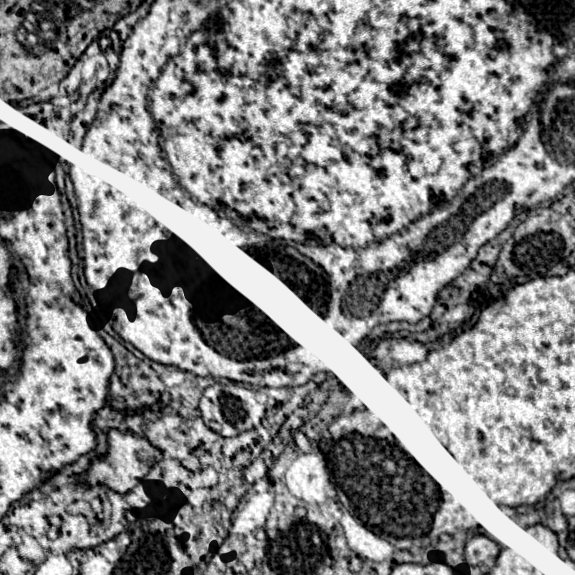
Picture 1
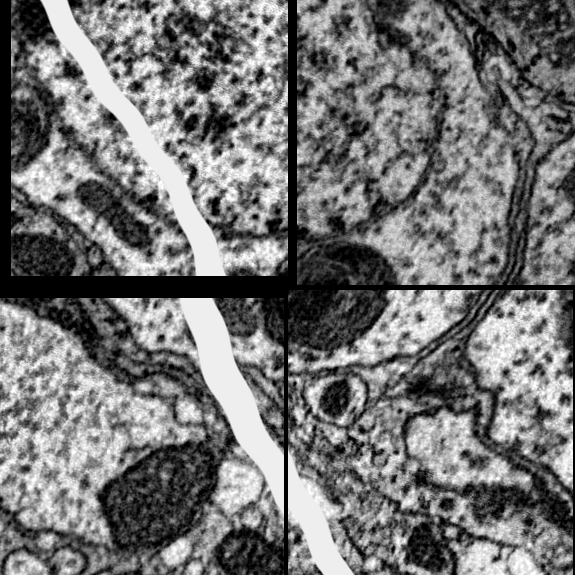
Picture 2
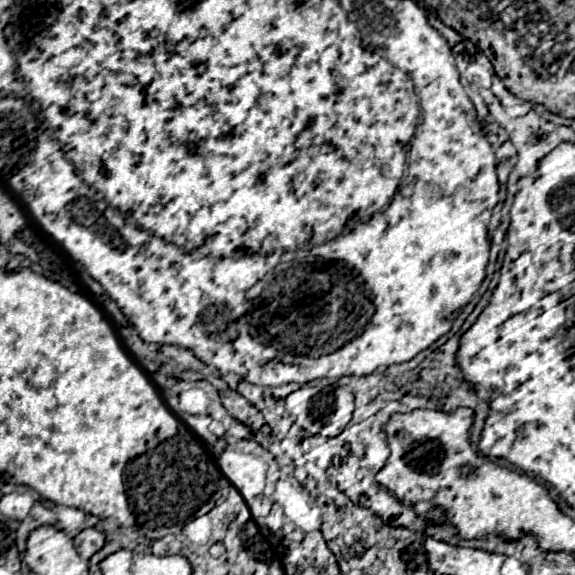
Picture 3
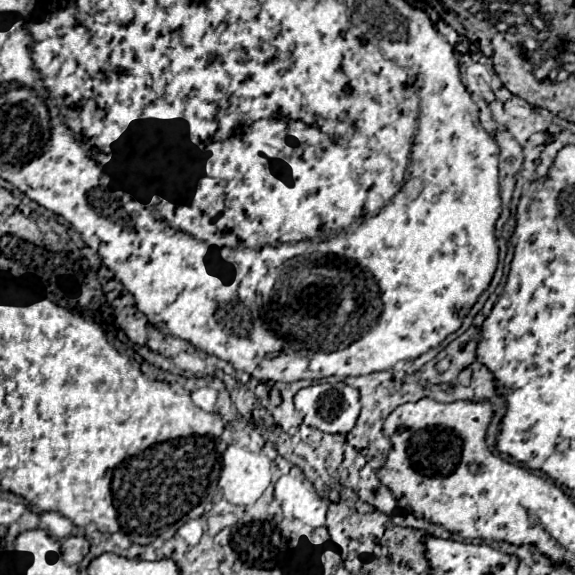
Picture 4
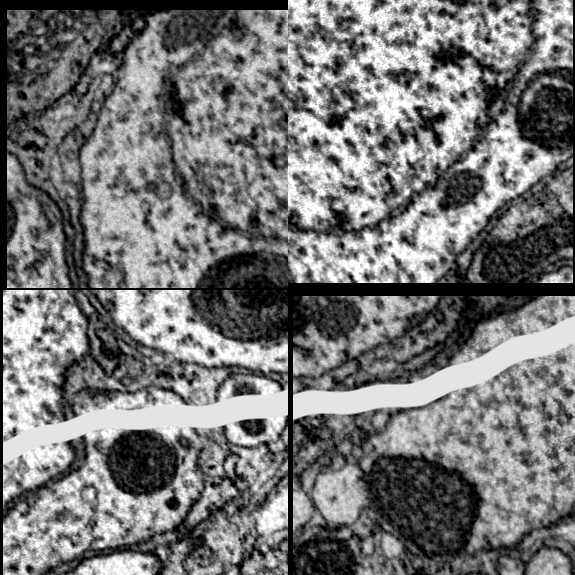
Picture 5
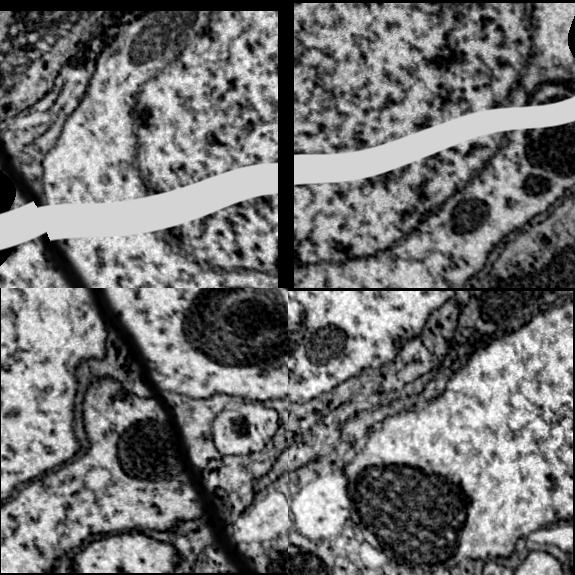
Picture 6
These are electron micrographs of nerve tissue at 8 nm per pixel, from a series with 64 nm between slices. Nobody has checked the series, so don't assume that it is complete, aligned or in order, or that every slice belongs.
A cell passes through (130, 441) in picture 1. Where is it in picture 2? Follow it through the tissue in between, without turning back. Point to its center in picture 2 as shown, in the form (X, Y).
(450, 457)

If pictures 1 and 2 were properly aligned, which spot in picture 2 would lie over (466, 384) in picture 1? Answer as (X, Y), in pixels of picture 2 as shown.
(99, 413)

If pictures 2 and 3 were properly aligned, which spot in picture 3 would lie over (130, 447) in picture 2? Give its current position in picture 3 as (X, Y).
(160, 422)

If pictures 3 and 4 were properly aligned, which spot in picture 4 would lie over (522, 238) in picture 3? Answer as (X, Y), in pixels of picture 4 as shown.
(527, 235)

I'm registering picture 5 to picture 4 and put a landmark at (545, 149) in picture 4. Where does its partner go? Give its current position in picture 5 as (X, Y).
(34, 150)

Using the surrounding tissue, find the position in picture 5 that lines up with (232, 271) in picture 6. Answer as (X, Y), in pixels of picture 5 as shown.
(256, 235)

